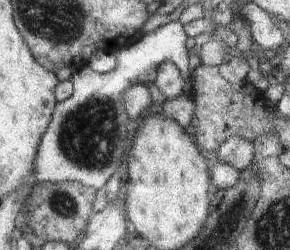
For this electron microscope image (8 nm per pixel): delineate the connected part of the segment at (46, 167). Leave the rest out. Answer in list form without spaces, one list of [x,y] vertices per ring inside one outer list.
[[[170,21],[153,33],[142,34],[138,40],[121,49],[117,54],[117,67],[107,73],[97,73],[85,65],[74,68],[71,76],[73,95],[65,101],[55,104],[49,127],[41,138],[35,163],[33,163],[33,184],[41,182],[75,182],[96,190],[105,186],[113,173],[120,170],[127,151],[127,112],[123,107],[125,89],[131,83],[143,83],[148,86],[156,78],[159,65],[171,61],[177,65],[183,79],[191,77],[187,35],[183,25]]]

